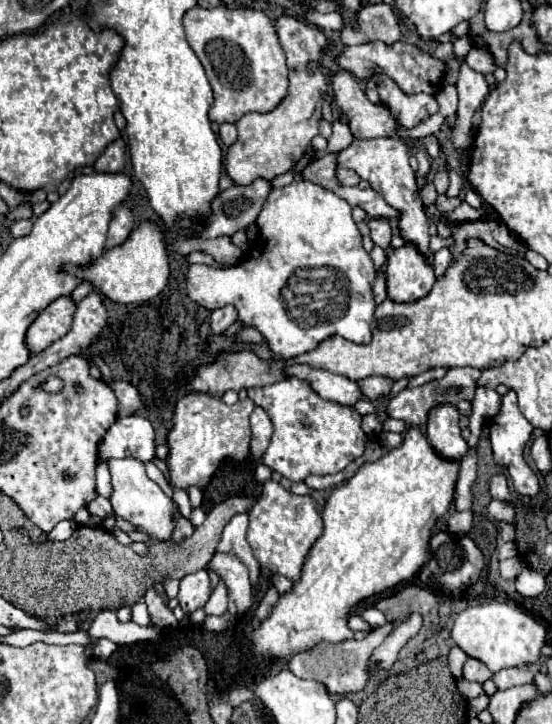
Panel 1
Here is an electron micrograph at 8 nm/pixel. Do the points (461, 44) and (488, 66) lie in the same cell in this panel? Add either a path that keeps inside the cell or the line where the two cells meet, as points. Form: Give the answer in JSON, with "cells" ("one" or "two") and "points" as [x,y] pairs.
{"cells":"two","points":[[464,60],[466,58],[466,55],[468,55],[470,49],[473,46]]}

